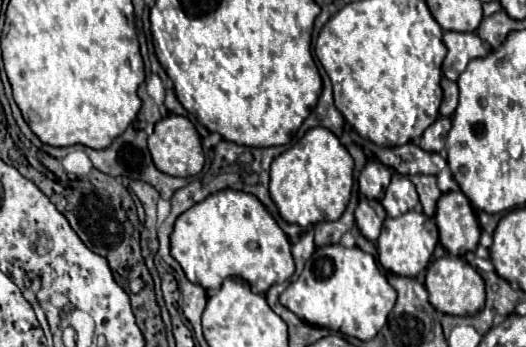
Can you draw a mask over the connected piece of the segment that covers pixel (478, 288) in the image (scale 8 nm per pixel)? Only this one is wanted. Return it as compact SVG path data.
M447 254L439 260L433 260L427 268L425 286L429 292L429 302L439 312L453 314L453 316L471 316L485 306L485 282L481 274L471 264L467 264L457 256Z

